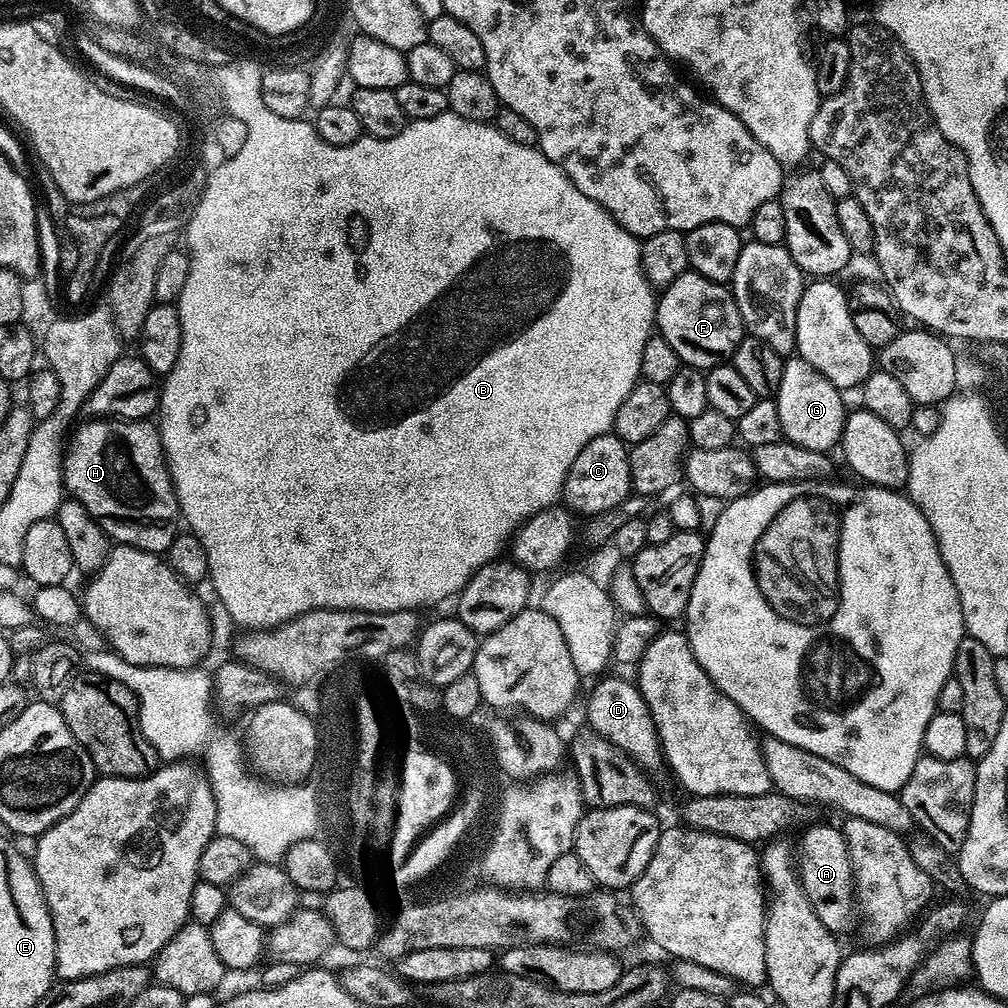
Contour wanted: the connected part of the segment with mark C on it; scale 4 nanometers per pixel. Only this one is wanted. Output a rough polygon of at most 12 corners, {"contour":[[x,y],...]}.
{"contour":[[586,442],[566,474],[563,507],[591,518],[633,491],[629,445]]}

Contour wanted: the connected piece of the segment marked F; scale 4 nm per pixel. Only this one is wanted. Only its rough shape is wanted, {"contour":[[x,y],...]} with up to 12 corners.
{"contour":[[691,270],[655,327],[681,365],[725,363],[746,335],[731,287]]}

